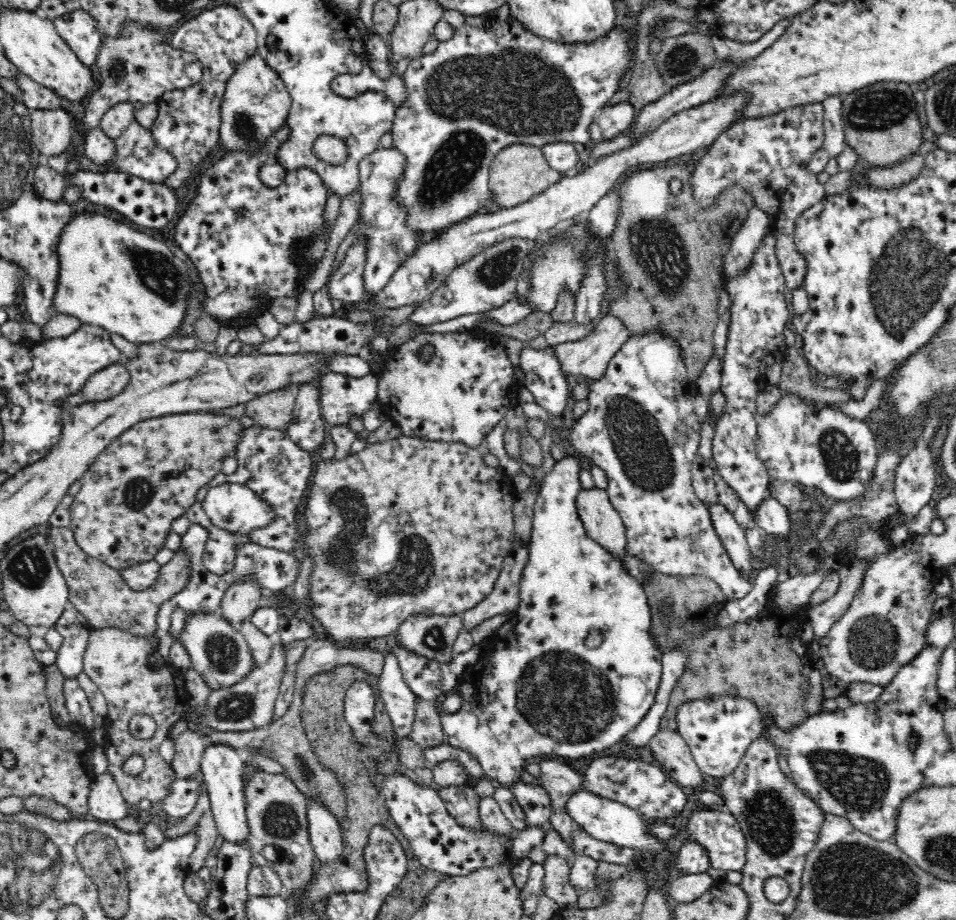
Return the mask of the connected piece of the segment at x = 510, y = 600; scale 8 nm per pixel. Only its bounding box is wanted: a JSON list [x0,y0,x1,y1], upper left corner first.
[453,536,529,654]

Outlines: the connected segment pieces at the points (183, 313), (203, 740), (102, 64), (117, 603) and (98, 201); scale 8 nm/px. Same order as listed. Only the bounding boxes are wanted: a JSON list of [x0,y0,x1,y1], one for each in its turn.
[[54,213,194,345],[171,728,210,779],[78,23,203,137],[49,527,190,637],[68,170,178,230]]

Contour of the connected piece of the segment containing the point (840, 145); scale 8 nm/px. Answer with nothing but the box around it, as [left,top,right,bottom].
[821,96,847,157]

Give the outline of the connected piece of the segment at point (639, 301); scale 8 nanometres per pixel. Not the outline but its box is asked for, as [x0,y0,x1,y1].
[610,154,752,382]

